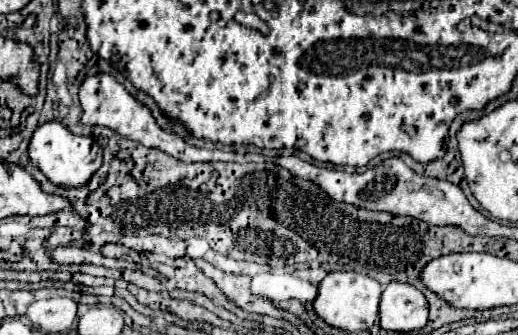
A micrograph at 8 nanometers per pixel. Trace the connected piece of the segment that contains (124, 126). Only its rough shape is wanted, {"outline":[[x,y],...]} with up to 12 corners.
{"outline":[[114,76],[80,86],[82,124],[158,148],[184,162],[262,162],[190,146],[162,130]]}

